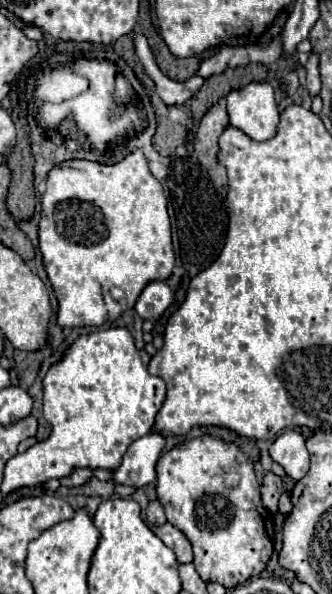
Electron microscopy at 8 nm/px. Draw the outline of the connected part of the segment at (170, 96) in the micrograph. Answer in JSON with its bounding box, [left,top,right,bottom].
[136,35,204,105]

